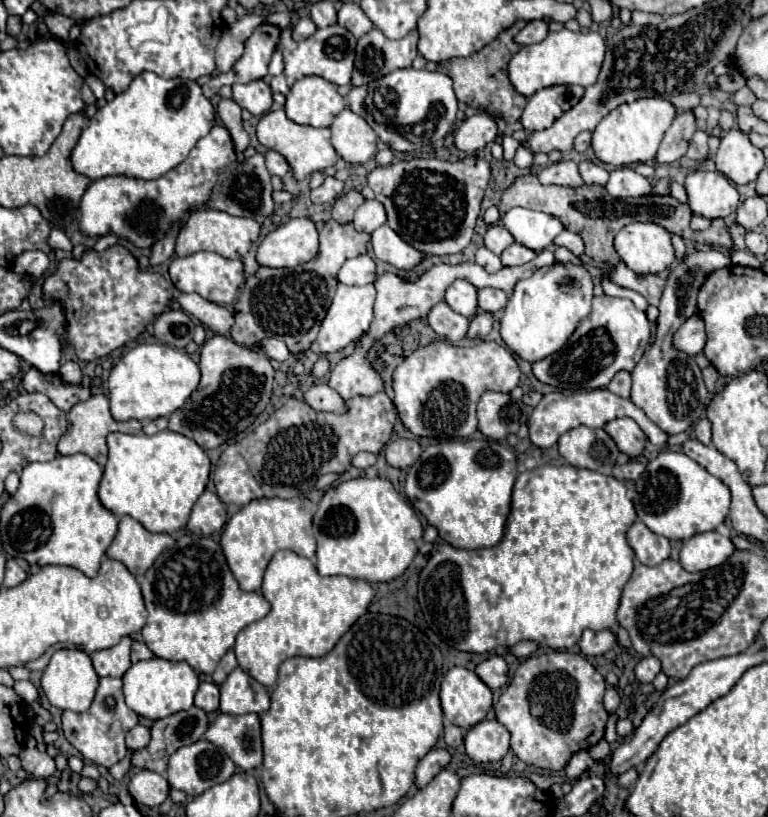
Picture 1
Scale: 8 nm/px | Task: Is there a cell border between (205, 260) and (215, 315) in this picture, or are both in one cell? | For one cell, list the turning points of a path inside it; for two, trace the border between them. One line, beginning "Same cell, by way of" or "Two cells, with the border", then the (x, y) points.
Two cells, with the border (178, 293), (198, 294), (200, 295), (200, 297), (203, 297), (204, 299), (211, 301), (212, 303), (217, 303), (218, 305), (230, 307)

